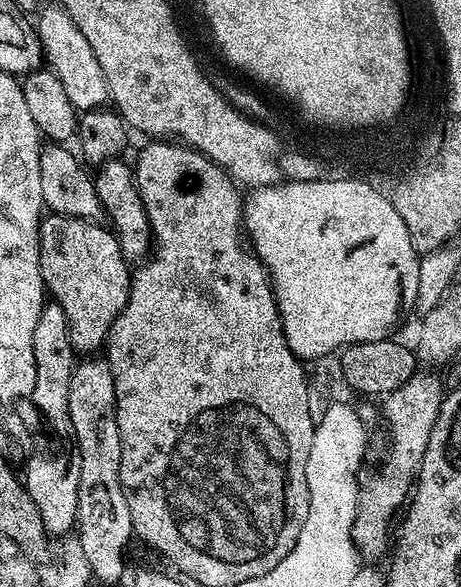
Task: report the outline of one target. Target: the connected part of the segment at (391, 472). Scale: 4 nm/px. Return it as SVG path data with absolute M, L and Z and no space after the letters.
M425 369L417 370L407 382L399 385L399 389L384 396L385 427L389 430L389 452L385 455L385 467L379 468L378 471L362 470L357 477L357 512L353 522L353 544L357 546L357 554L362 560L379 558L384 547L386 550L390 544L391 529L389 533L389 526L392 525L393 518L395 518L395 523L399 512L406 506L407 498L417 478L417 471L423 461L423 453L427 453L427 441L431 437L431 429L435 429L435 417L439 417L442 398L440 377L432 375Z

